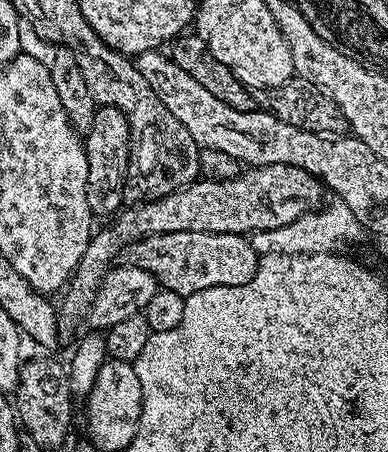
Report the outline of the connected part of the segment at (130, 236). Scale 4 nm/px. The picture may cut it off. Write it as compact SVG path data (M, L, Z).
M257 165L245 168L234 178L220 181L202 177L174 190L170 195L138 201L128 208L125 206L109 222L110 227L102 230L99 228L88 241L86 251L63 294L63 316L83 318L87 314L113 264L114 253L128 243L135 244L152 234L172 234L178 231L241 235L261 233L286 223L294 223L294 219L303 213L318 209L325 200L324 193L326 189L322 182L305 169L293 165Z

